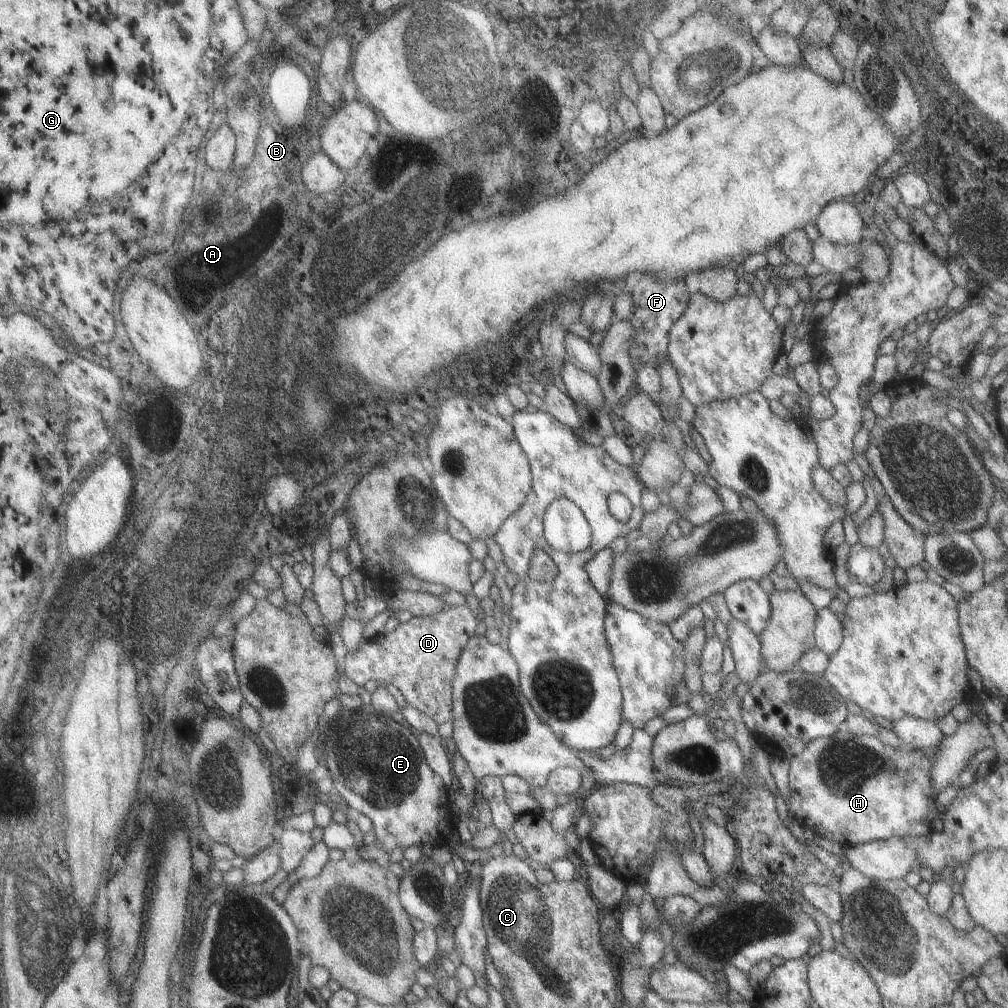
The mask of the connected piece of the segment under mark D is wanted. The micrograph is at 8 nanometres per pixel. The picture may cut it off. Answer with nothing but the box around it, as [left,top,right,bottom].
[344,604,480,726]

